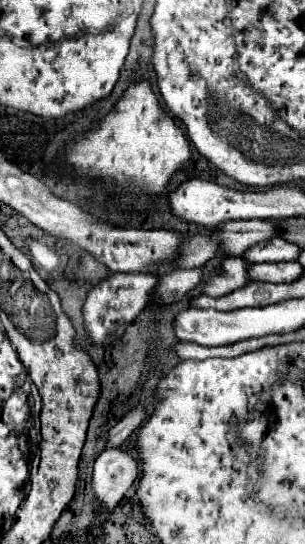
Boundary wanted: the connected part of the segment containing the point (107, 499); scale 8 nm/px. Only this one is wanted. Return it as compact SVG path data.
M104 450L94 464L94 494L102 506L112 510L128 492L138 476L138 460L126 450Z

